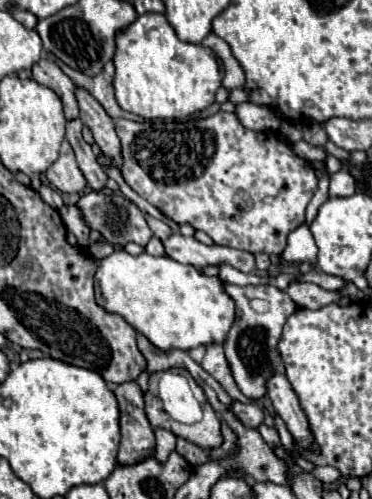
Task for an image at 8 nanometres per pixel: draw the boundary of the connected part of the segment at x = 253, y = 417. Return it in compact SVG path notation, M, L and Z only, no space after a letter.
M233 401L231 403L231 411L245 427L257 429L263 423L263 409L257 407L257 405L245 405L245 403Z

